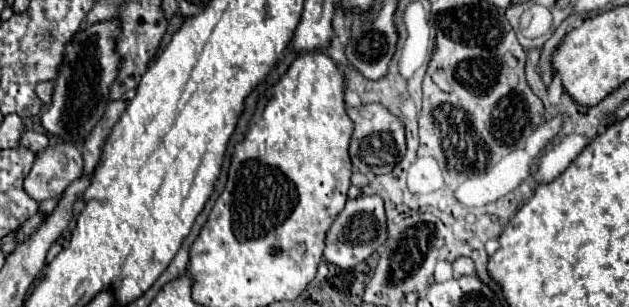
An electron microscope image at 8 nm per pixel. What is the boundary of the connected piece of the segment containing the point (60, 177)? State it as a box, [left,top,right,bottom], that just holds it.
[24,145,82,203]

